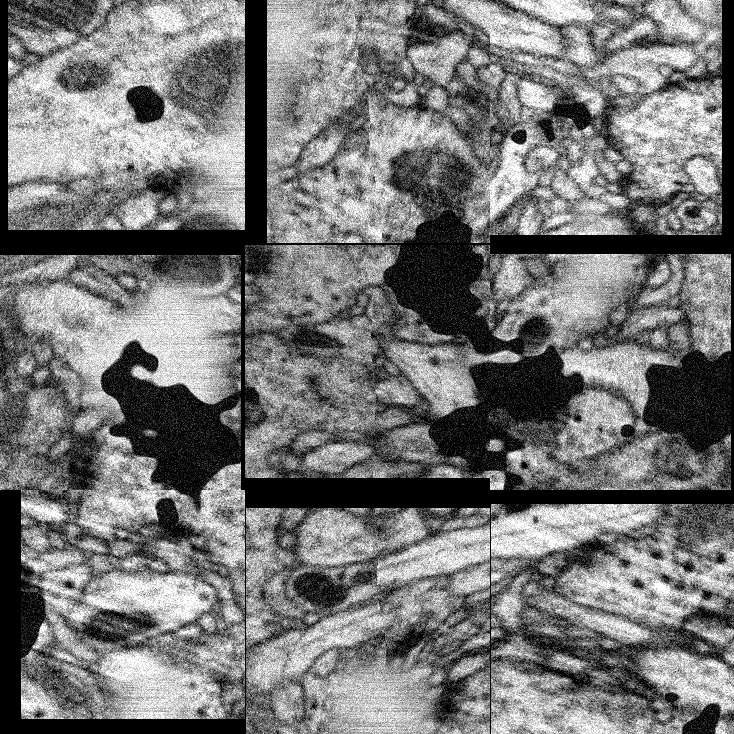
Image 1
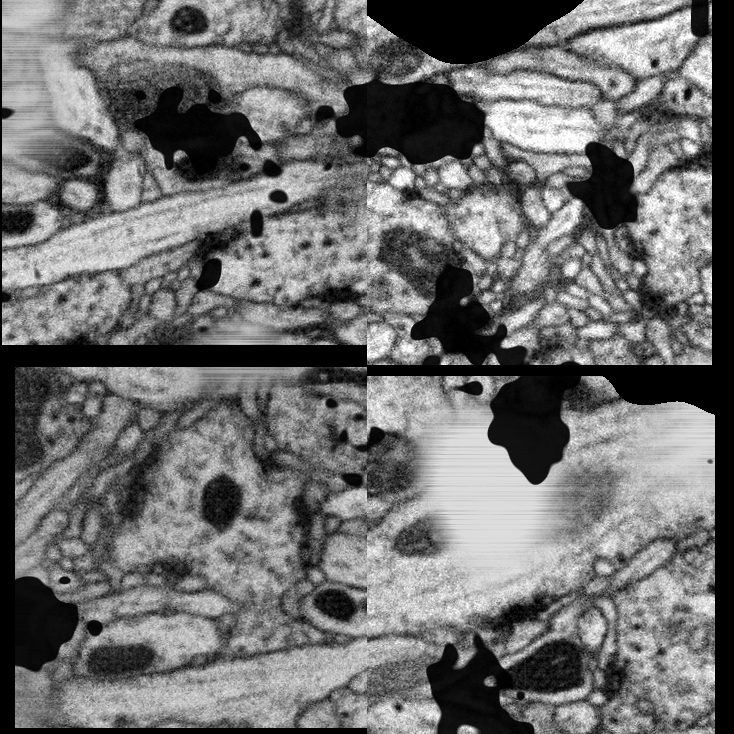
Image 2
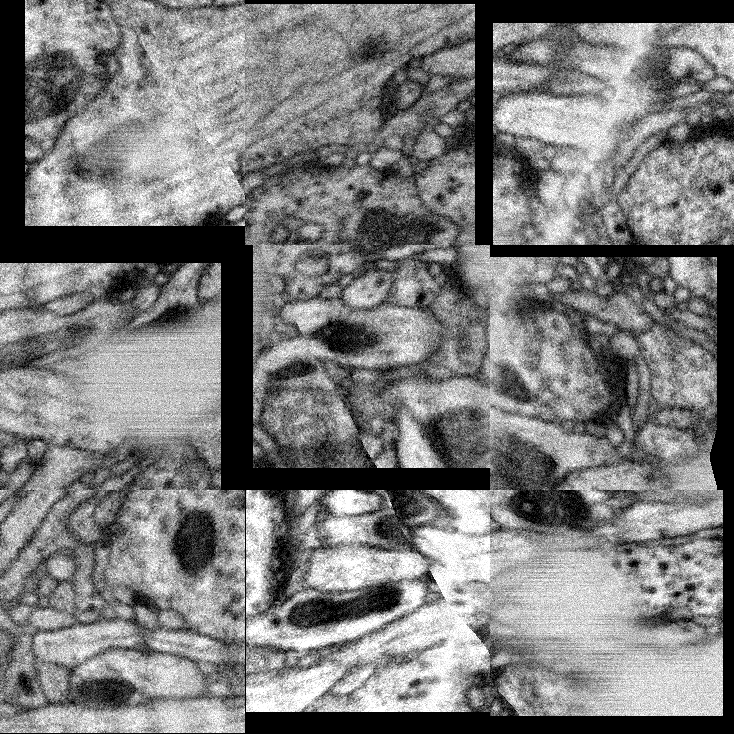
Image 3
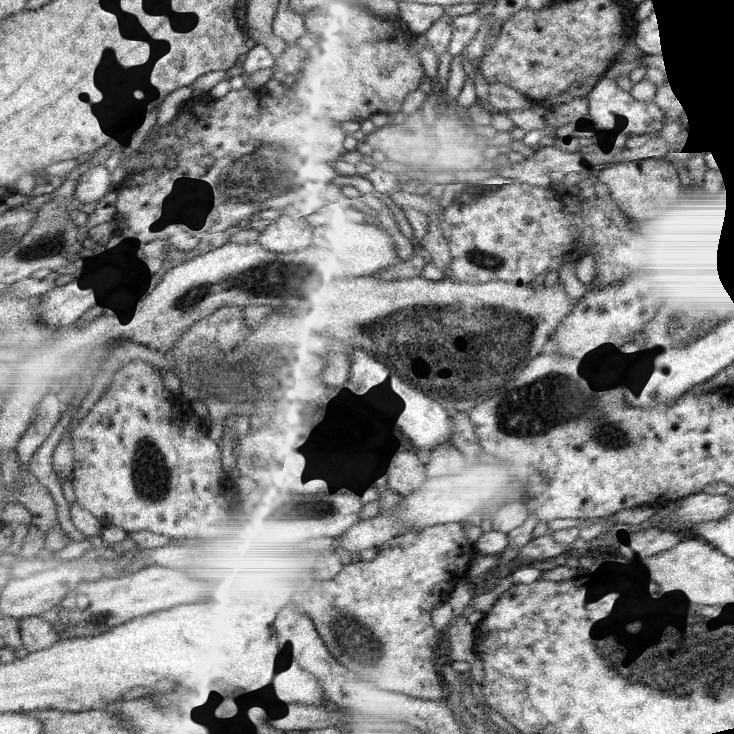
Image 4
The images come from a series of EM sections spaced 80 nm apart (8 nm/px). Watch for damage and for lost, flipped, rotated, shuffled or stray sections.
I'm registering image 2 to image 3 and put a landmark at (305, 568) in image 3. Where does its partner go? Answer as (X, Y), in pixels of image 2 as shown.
(327, 560)

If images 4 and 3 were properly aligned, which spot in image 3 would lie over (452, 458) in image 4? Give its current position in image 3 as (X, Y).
(480, 521)

